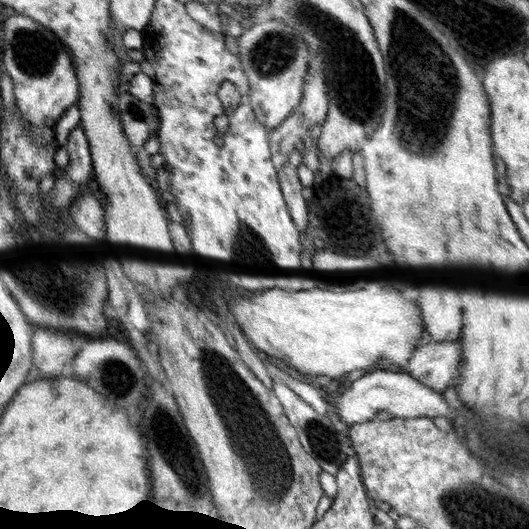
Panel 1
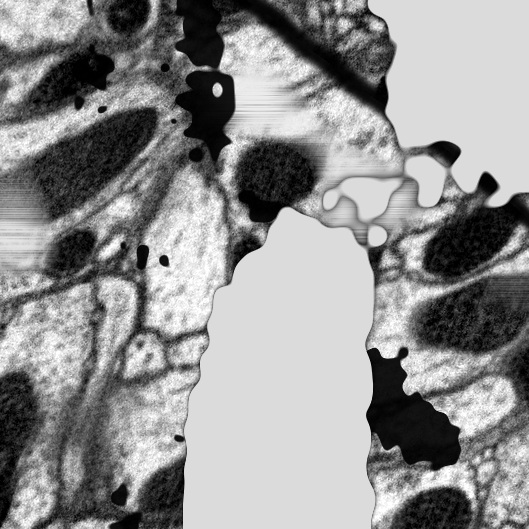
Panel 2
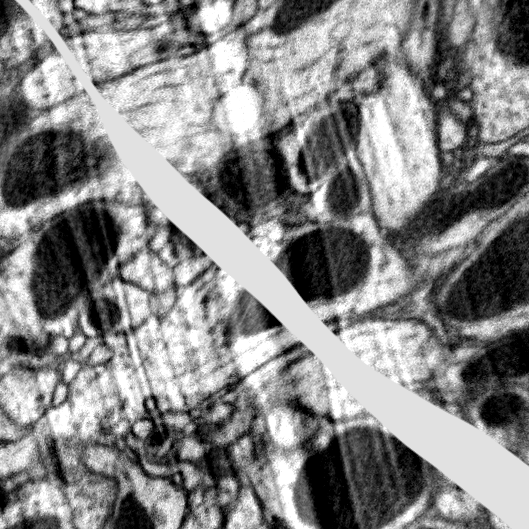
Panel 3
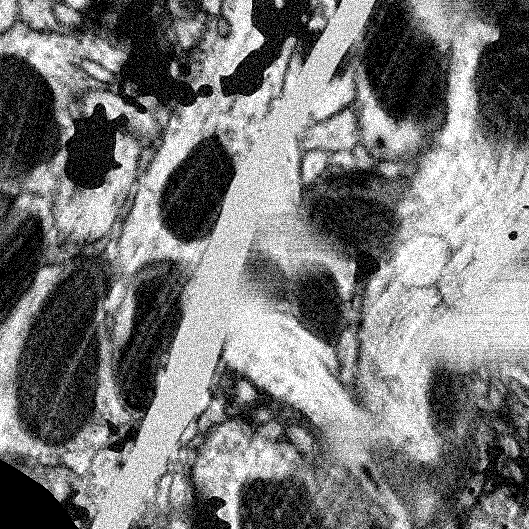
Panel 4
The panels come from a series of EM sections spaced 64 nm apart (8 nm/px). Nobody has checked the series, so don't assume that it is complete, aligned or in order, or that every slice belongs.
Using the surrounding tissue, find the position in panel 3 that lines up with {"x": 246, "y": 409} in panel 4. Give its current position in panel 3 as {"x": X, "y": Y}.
{"x": 461, "y": 124}

